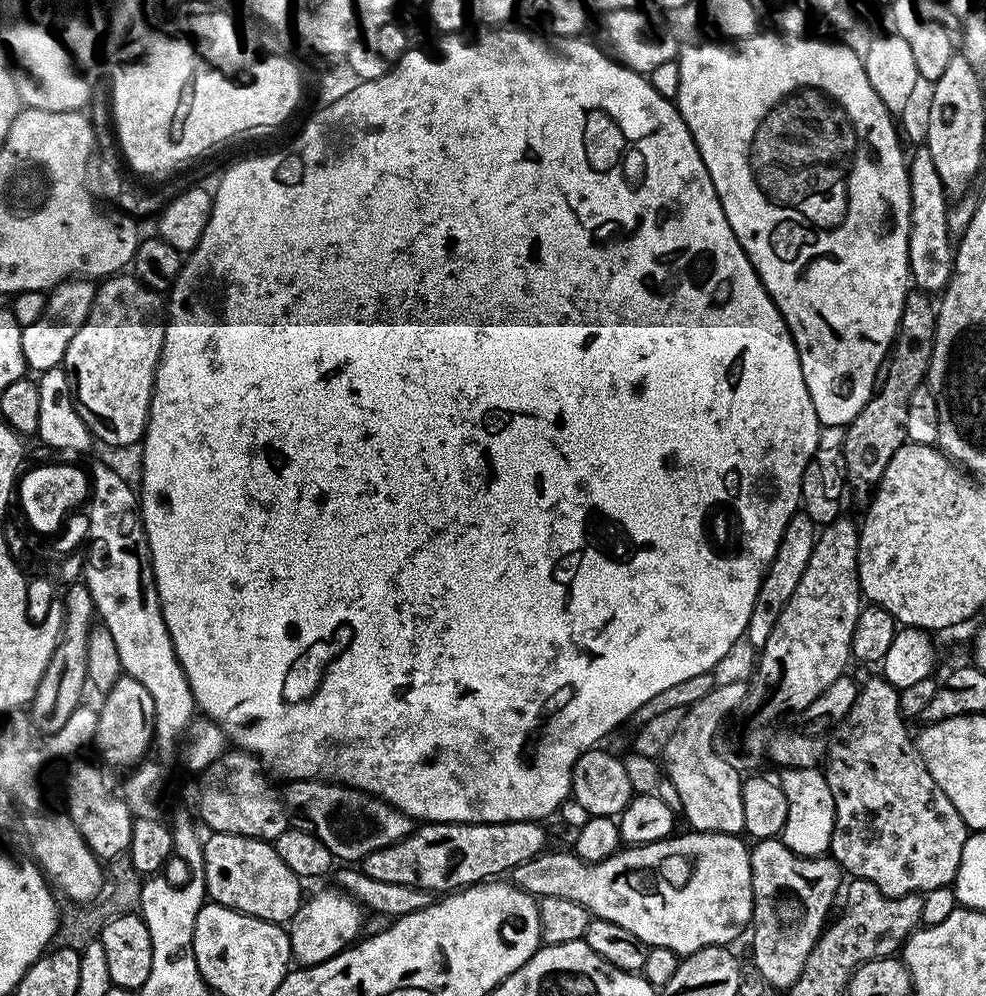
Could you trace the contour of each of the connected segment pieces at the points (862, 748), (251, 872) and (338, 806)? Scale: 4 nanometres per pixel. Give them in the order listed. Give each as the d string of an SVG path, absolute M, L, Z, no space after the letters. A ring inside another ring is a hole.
M877 678L863 685L862 700L864 725L858 742L854 742L850 754L842 761L840 781L837 779L834 784L836 821L830 855L849 877L874 882L887 896L910 896L949 887L956 879L962 846L970 830L958 810L954 810L954 802L950 802L934 768L932 773L928 765L928 756L920 745L920 732L906 711L901 689Z
M212 832L209 837L204 840L204 890L207 899L271 924L287 925L302 903L302 880L294 874L294 870L290 870L290 866L286 866L286 862L282 862L282 858L278 858L275 847L269 841L255 840L252 836Z
M310 780L300 792L300 808L304 811L307 827L332 851L340 862L360 862L365 856L390 846L412 832L414 820L400 808L395 808L380 796L361 792L349 784L330 780Z

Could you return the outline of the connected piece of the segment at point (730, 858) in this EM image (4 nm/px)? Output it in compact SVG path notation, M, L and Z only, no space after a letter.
M690 830L686 834L673 835L665 840L659 840L656 843L646 843L629 845L619 849L614 855L600 860L598 863L586 863L583 859L571 851L551 852L551 850L541 853L539 856L522 863L512 869L510 873L511 883L524 892L530 893L534 897L560 897L568 898L572 902L578 902L579 905L587 909L589 913L597 919L616 922L618 926L625 927L630 934L647 944L648 947L670 949L679 956L688 956L690 953L696 953L698 949L706 948L710 945L725 947L731 945L743 931L751 925L753 912L753 880L750 870L749 854L751 849L749 845L744 844L739 835L718 833L718 832L700 832Z

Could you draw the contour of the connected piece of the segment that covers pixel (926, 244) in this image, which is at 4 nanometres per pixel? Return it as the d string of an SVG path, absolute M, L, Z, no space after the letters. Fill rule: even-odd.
M919 145L915 150L917 151L913 156L911 153L909 161L912 195L912 225L908 247L908 261L912 271L910 280L919 291L940 294L952 281L952 271L956 261L954 233L948 225L950 196L944 191L944 183L941 182L941 176L934 167L934 160L930 157L927 145Z

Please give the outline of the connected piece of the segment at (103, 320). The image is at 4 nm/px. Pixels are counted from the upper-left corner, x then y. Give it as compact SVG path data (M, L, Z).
M135 275L109 276L97 287L89 316L74 334L65 352L62 367L64 373L68 375L78 414L99 443L101 440L112 448L128 448L131 444L139 445L143 441L144 431L148 425L156 367L164 345L165 323L166 304L161 293L147 288Z

